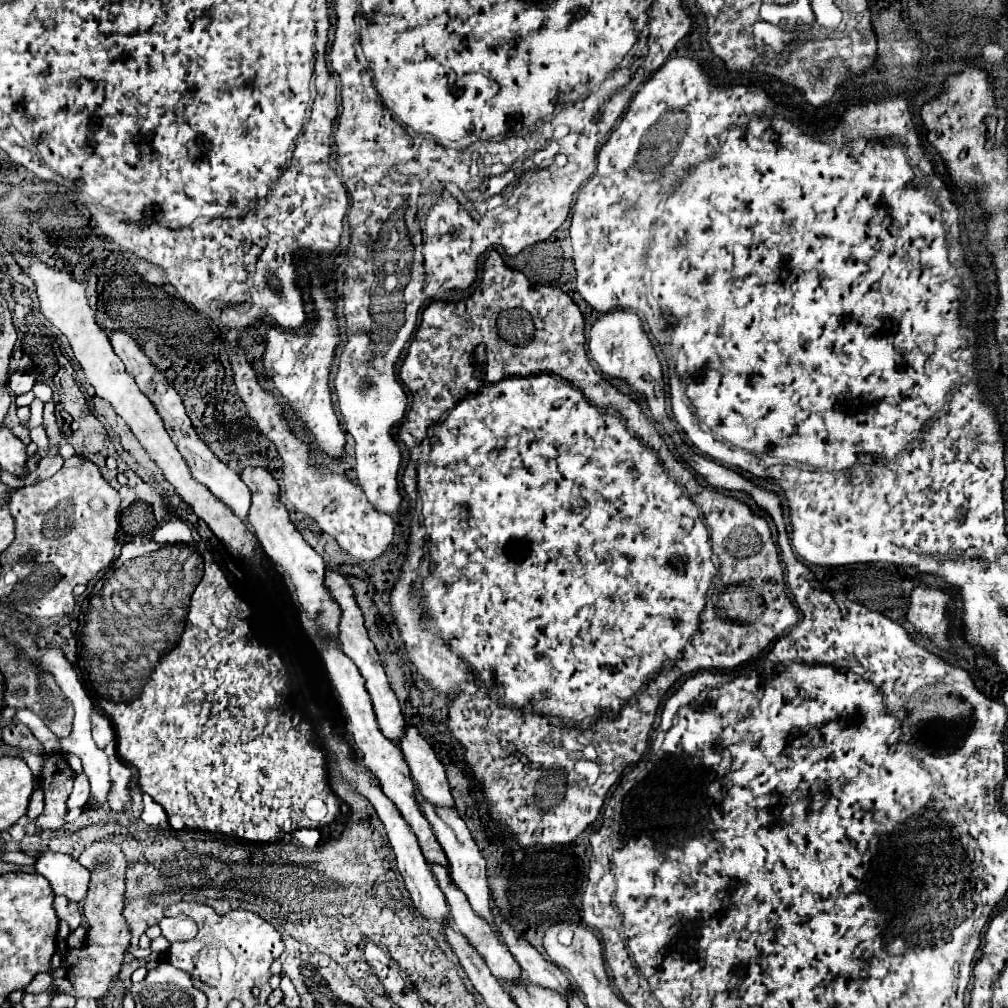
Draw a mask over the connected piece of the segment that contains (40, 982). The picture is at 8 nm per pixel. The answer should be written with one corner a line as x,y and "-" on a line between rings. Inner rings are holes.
43,972
43,974
37,974
29,986
25,988
27,994
41,994
41,992
47,992
47,988
51,988
51,982
53,982
53,976
49,972

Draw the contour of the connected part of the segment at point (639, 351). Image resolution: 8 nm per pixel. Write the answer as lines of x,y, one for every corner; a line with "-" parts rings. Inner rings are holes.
619,310
619,312
603,314
589,330
589,352
591,352
591,358
599,364
603,374
623,378
631,384
635,392
647,396
647,402
655,420
661,420
661,416
667,414
663,368
649,336
643,330
643,322
635,312

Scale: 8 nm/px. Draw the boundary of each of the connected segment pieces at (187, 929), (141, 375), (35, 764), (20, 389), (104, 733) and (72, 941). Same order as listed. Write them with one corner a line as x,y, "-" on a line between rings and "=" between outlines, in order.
175,916
175,918
163,918
159,922
159,928
163,936
169,942
177,940
191,940
197,934
197,924
189,916
=
105,330
105,332
107,332
107,336
109,336
109,340
111,340
113,350
117,352
117,356
119,356
119,358
123,360
123,364
127,366
127,372
133,374
133,378
135,378
139,390
153,402
155,410
157,410
159,416
163,418
165,430
167,430
167,434
171,436
171,440
175,442
175,446
177,446
177,450
181,452
181,456
185,458
185,462
187,462
187,466
189,466
189,470
191,470
191,476
193,476
199,484
207,486
215,498
219,498
221,502
225,502
225,504
235,512
237,518
241,518
243,522
247,522
249,500
251,500
251,496
249,496
249,488
245,486
245,482
241,480
241,476
239,476
237,472
233,472
227,464
219,462
219,460
213,456
213,452
205,446
205,442
195,434
195,430
193,430
193,426
191,426
191,420
189,420
189,416
185,414
181,396
179,396
179,394
175,392
175,388
167,382
167,378
165,378
161,372
155,370
155,366
151,364
151,360
141,352
139,344
137,344
131,336
127,336
127,334
109,332
109,330
=
21,750
21,758
27,762
27,766
33,770
33,774
39,776
39,768
41,768
41,764
43,764
43,758
37,756
37,754
31,754
31,752
27,752
27,750
=
13,372
11,378
9,378
9,388
15,396
21,396
21,394
27,394
35,384
35,378
27,372
=
93,710
91,722
93,722
93,740
97,742
99,748
105,748
109,742
115,740
115,728
113,728
111,720
103,712
=
79,926
77,930
73,930
73,932
69,934
69,938
67,938
67,944
69,944
71,948
83,948
85,942
87,942
87,930
85,930
83,926

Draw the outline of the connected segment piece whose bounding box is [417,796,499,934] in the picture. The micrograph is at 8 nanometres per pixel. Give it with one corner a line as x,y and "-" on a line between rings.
417,796
417,802
423,810
423,814
427,816
435,836
437,836
437,842
441,844
441,848
445,850
449,862
451,862
451,878
453,882
457,884
459,890
465,892
471,908
477,912
479,918
483,918
497,934
499,934
499,928
495,924
495,916
491,912
491,906
489,906
489,884
487,884
487,874
485,874
485,860
483,856
479,854
479,848
477,844
473,842
471,838
471,832
467,830
465,822
459,818
457,810
455,808
431,808
431,804
427,804
423,800
423,796

